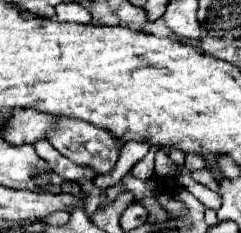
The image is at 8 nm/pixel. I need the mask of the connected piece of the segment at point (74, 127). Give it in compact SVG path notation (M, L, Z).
M57 117L57 123L53 127L49 127L45 135L47 135L47 141L61 155L65 155L67 159L71 159L77 165L89 165L89 167L93 167L101 175L107 173L107 171L111 171L115 167L117 157L119 157L119 151L121 151L117 147L115 139L107 131L103 131L103 129L99 129L99 127L95 127L95 125L87 123L87 121L81 121L81 119Z

